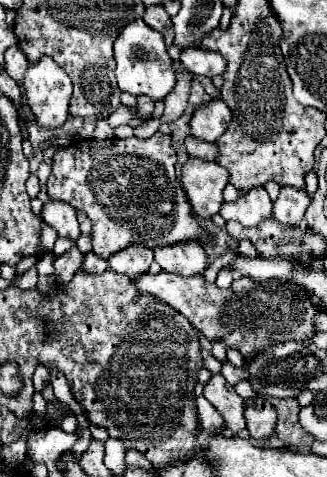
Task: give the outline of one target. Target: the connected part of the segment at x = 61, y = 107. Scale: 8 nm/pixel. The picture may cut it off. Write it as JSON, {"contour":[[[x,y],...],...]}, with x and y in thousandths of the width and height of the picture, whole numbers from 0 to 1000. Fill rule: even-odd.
{"contour":[[[131,117],[119,134],[83,138],[70,193],[119,264],[187,268],[199,260],[223,180],[205,151],[168,126]]]}

